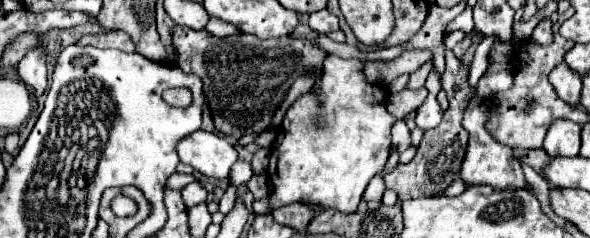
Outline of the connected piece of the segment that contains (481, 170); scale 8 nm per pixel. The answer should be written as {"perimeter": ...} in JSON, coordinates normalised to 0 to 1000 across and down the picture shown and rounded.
{"perimeter":[[[807,403],[793,437],[793,454],[786,471],[786,504],[783,504],[783,529],[793,546],[797,588],[793,588],[793,622],[790,622],[790,672],[783,681],[783,706],[780,706],[780,731],[776,731],[780,756],[786,756],[790,782],[834,782],[834,790],[844,790],[844,798],[878,790],[902,807],[902,790],[895,782],[895,765],[885,731],[878,672],[871,664],[871,630],[841,597],[824,555],[824,538],[820,538],[824,504],[827,504],[827,420]]]}

